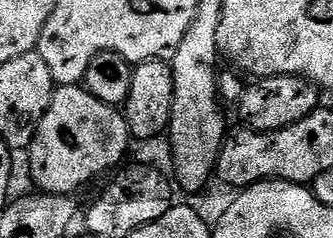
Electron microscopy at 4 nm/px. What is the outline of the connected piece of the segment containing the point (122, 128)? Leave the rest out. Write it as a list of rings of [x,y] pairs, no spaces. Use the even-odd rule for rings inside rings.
[[[81,85],[58,87],[28,148],[30,175],[38,186],[35,188],[47,195],[78,193],[85,183],[93,181],[94,175],[102,175],[109,167],[117,168],[123,162],[126,139],[126,117],[119,108],[96,101]]]

